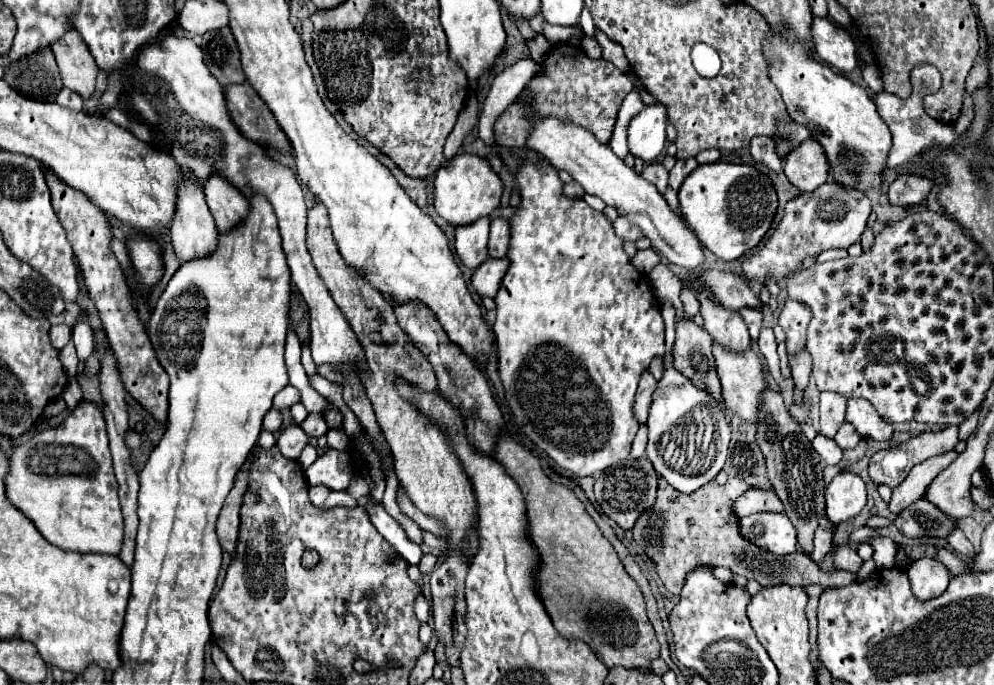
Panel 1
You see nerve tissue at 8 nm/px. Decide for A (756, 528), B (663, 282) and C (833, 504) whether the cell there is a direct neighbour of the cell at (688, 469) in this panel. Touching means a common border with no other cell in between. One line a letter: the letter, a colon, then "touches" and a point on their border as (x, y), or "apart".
A: apart
B: touches (671, 304)
C: apart

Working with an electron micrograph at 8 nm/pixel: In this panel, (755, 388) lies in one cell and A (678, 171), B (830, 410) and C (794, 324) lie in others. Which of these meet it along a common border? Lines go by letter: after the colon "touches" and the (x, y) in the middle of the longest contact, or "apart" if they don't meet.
A: apart
B: apart
C: apart

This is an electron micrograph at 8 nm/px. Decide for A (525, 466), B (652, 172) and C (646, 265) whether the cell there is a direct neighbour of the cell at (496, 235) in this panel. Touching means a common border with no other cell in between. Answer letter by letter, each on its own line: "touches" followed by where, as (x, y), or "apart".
A: apart
B: apart
C: apart

